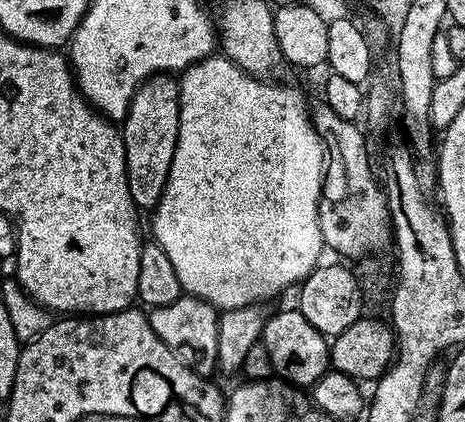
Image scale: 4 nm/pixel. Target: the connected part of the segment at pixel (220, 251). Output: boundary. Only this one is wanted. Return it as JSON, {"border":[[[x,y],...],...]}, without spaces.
{"border":[[[210,56],[199,60],[195,65],[186,68],[179,78],[181,87],[179,136],[175,144],[175,156],[171,160],[171,172],[163,188],[163,196],[156,210],[151,214],[153,218],[151,238],[152,241],[161,245],[163,252],[167,252],[167,257],[175,268],[175,276],[179,276],[182,291],[186,295],[210,302],[221,312],[268,303],[268,298],[283,293],[288,286],[296,287],[304,282],[305,277],[312,270],[317,269],[322,261],[323,243],[317,217],[319,216],[321,185],[325,182],[327,146],[313,124],[310,107],[308,105],[305,107],[304,96],[293,86],[272,86],[271,83],[272,81],[269,80],[262,81],[259,78],[252,78],[250,74],[240,70],[230,58],[224,56]]]}

